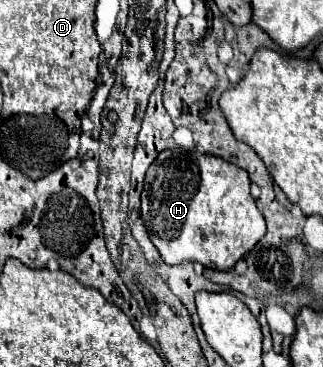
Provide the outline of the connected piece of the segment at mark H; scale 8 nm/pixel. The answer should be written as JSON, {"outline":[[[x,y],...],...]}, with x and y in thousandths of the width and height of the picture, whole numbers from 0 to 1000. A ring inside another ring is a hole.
{"outline":[[[523,406],[486,422],[449,477],[437,520],[437,597],[461,629],[467,662],[486,673],[517,722],[616,711],[628,728],[709,738],[820,640],[820,597],[771,520],[771,477],[684,428],[628,422],[616,411]]]}

